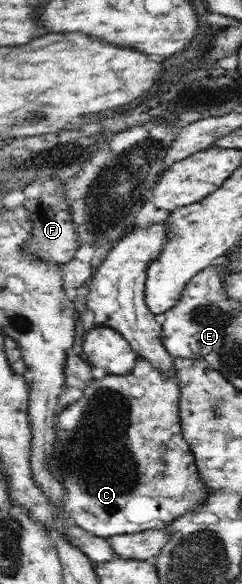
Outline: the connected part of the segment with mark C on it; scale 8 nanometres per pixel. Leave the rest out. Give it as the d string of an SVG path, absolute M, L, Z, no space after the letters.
M138 357L127 375L107 374L89 382L84 394L58 415L56 444L48 466L66 489L63 508L78 527L106 539L146 529L160 530L206 500L209 489L200 477L191 447L183 438L178 400L180 385L175 367L164 373L148 359Z

